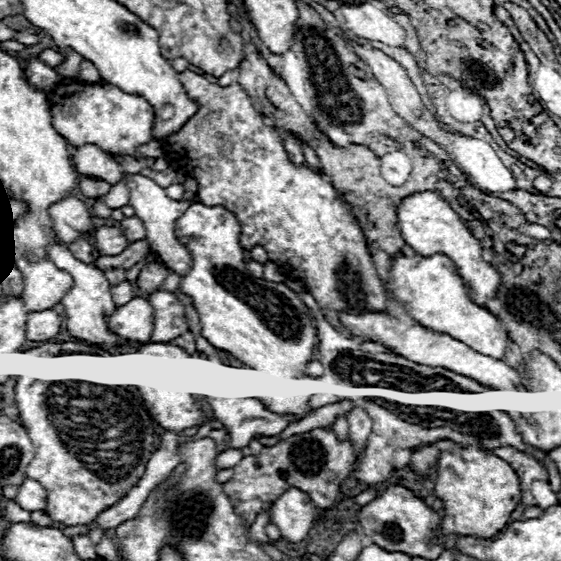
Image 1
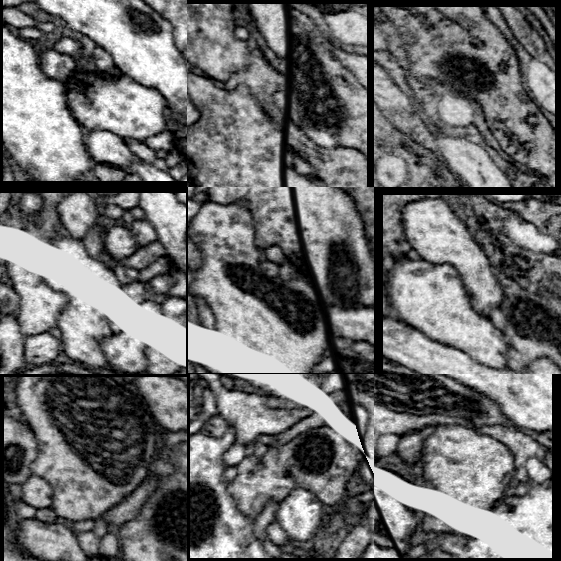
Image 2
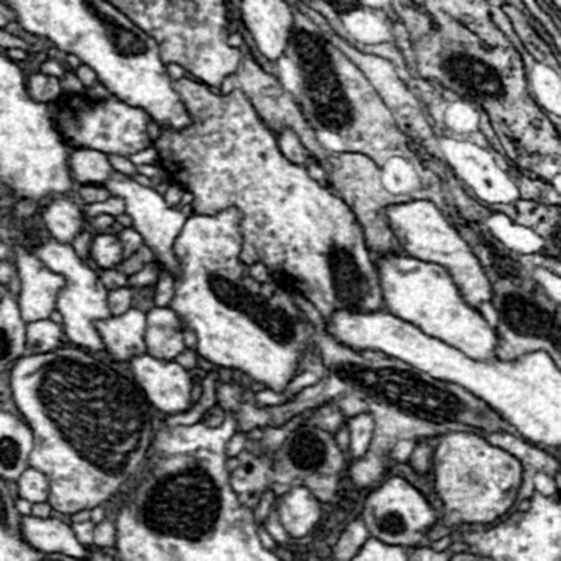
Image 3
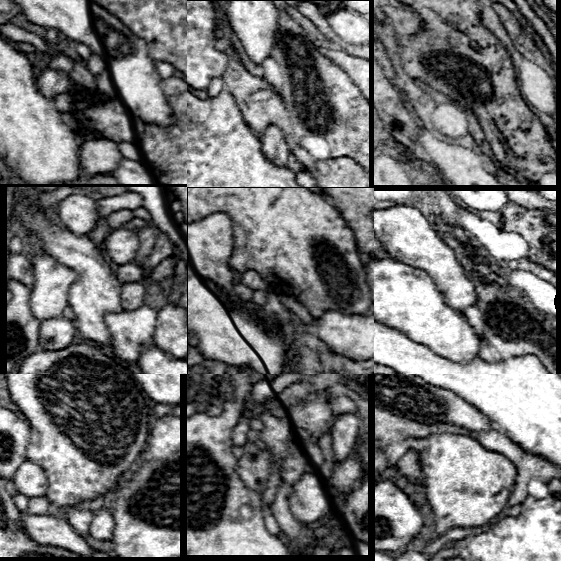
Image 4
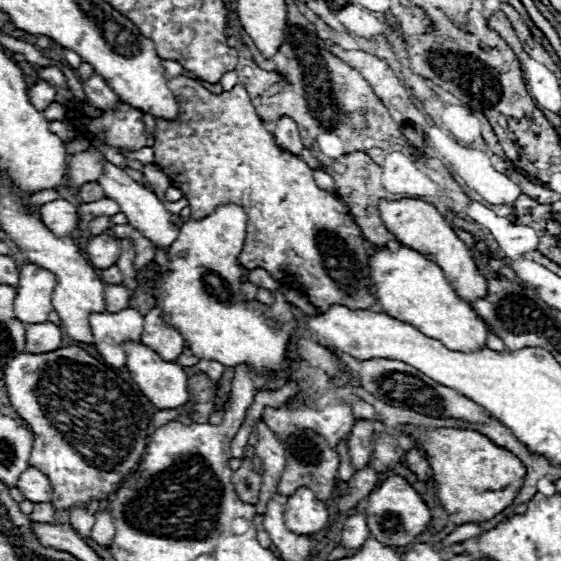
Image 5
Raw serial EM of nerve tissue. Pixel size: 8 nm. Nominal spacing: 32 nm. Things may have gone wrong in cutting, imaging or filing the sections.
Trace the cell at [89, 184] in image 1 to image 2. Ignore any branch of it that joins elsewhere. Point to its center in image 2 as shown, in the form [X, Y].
[109, 174]

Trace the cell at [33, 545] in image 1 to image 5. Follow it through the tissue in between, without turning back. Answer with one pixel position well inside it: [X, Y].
[62, 537]

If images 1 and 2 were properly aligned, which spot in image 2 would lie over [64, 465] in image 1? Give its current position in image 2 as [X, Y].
[68, 462]

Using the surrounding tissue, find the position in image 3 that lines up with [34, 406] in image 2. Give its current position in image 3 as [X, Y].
[30, 397]

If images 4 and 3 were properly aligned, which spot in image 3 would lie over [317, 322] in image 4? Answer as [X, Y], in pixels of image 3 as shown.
[324, 319]

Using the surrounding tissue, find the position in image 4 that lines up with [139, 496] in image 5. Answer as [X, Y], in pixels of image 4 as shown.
[139, 489]

